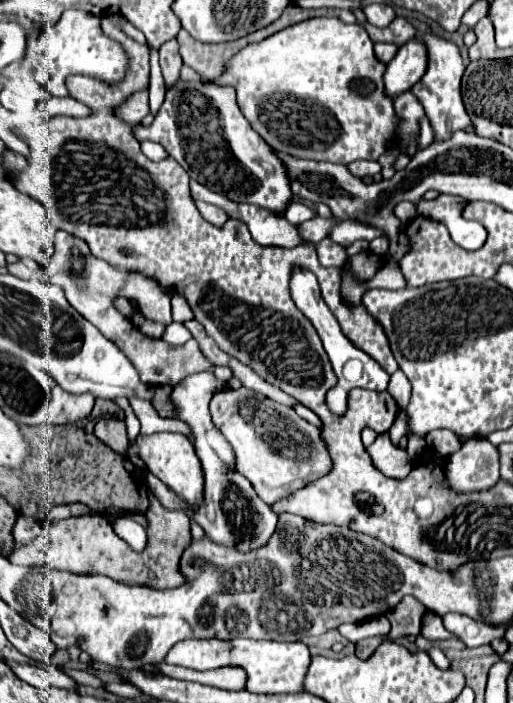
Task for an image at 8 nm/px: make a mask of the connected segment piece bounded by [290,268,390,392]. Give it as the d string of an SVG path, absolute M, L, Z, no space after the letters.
M294 268L292 276L290 276L290 296L296 304L296 308L314 324L314 328L318 330L318 336L324 344L324 350L330 356L332 368L338 376L338 388L342 392L352 390L352 388L364 388L364 390L386 390L388 382L390 382L390 374L386 370L380 368L380 364L376 360L372 360L366 352L358 350L356 346L352 346L352 342L348 342L348 338L344 338L336 318L332 316L332 312L328 310L328 306L324 304L322 296L320 296L320 288L318 288L318 280L310 270L304 268Z

